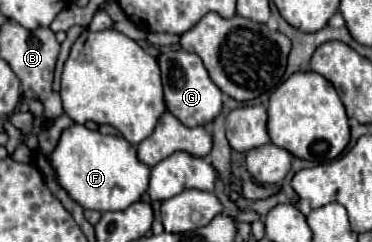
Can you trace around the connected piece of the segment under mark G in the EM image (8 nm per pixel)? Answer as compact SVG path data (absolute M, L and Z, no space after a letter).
M166 51L158 57L164 85L166 109L176 115L186 127L200 127L212 123L222 109L222 91L212 83L202 59L190 51Z

